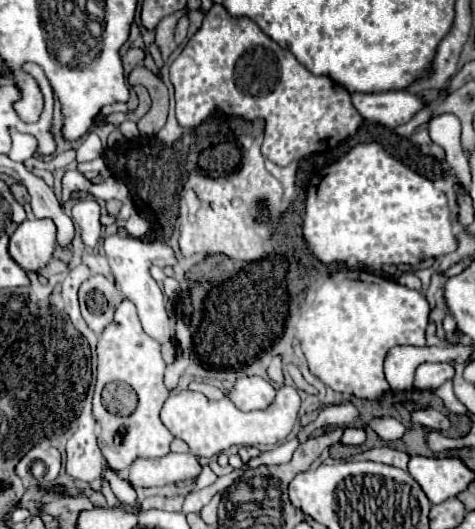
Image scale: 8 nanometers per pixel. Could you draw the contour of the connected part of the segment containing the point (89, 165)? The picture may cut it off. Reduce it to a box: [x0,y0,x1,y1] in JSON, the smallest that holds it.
[78,157,112,178]

